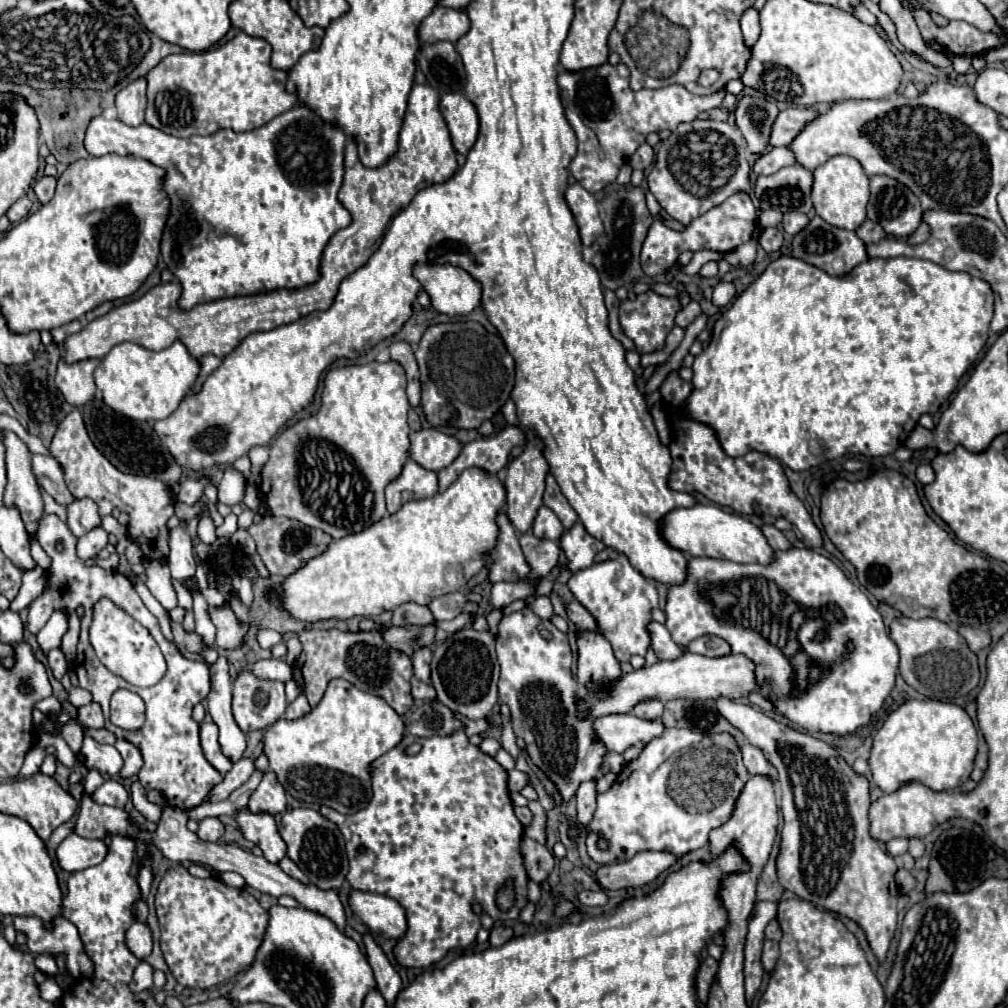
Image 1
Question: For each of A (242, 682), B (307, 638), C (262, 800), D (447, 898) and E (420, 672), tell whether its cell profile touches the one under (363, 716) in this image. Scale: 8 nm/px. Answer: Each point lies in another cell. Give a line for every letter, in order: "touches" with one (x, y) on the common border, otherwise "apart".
A: touches (273, 723)
B: touches (361, 691)
C: touches (279, 781)
D: touches (371, 785)
E: apart

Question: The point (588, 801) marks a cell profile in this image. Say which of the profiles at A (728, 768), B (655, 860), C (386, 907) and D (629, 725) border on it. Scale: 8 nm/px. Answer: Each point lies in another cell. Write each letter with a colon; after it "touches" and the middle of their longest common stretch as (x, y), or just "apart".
A: touches (593, 812)
B: apart
C: apart
D: apart

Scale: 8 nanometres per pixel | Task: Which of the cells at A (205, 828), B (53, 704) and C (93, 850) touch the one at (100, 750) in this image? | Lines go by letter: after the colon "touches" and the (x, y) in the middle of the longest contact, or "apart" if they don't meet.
A: apart
B: apart
C: apart

